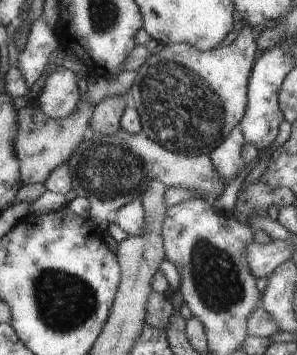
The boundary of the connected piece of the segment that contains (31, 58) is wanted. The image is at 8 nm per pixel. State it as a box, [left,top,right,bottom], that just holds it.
[17,17,58,86]

